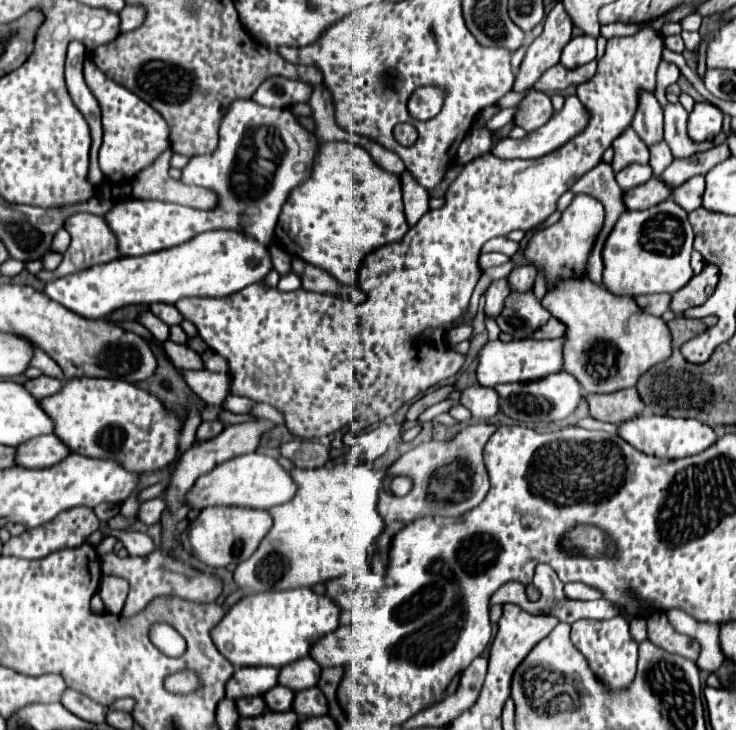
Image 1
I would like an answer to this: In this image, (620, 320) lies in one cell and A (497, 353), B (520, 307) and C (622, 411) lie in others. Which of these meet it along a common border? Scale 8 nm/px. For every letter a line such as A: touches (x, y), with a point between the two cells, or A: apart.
A: touches (562, 352)
B: touches (546, 309)
C: touches (609, 392)

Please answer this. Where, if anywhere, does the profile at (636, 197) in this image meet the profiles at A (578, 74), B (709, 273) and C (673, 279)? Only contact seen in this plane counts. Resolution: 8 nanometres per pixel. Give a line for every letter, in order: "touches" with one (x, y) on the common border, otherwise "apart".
A: apart
B: apart
C: touches (650, 206)

